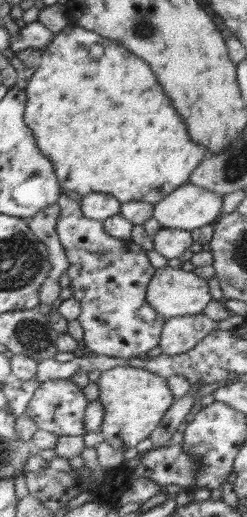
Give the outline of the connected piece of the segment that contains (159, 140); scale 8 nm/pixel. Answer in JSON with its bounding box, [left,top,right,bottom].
[24,23,208,205]

